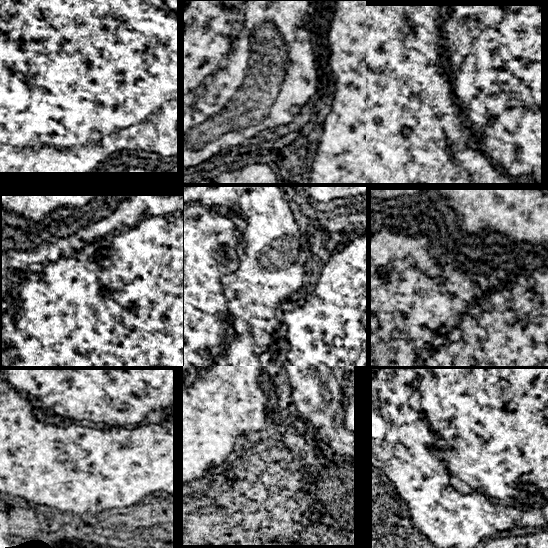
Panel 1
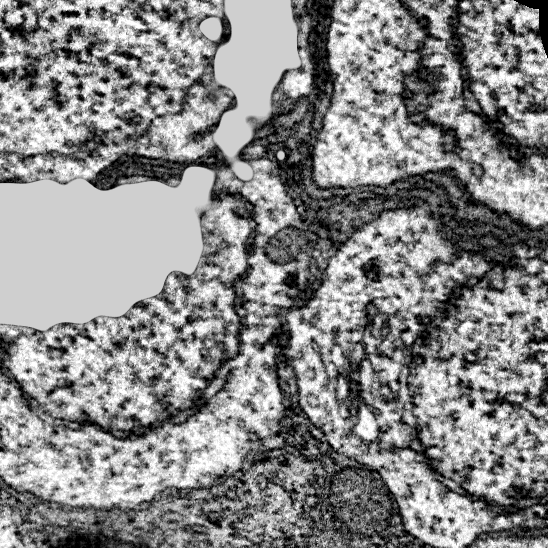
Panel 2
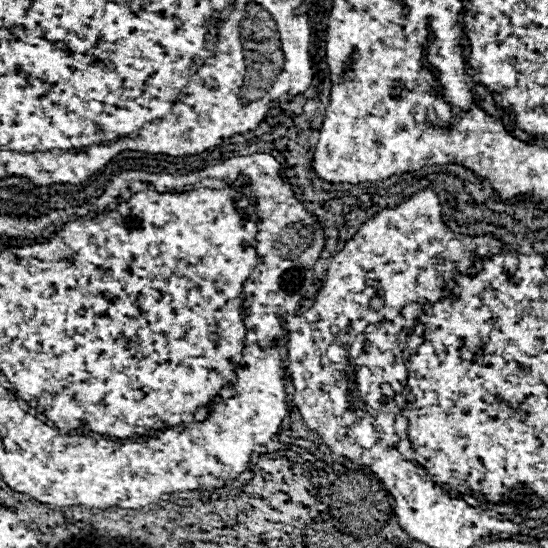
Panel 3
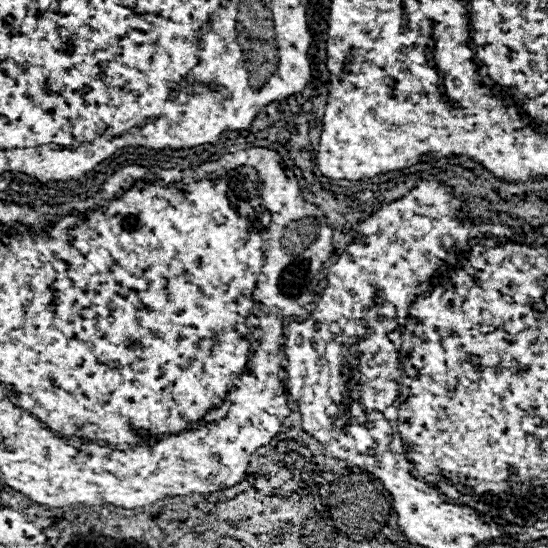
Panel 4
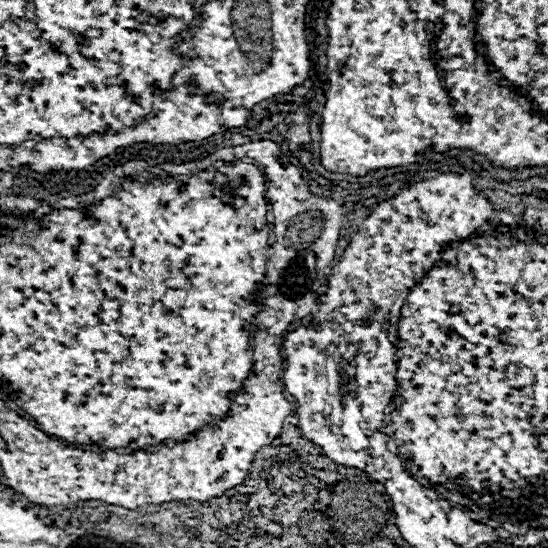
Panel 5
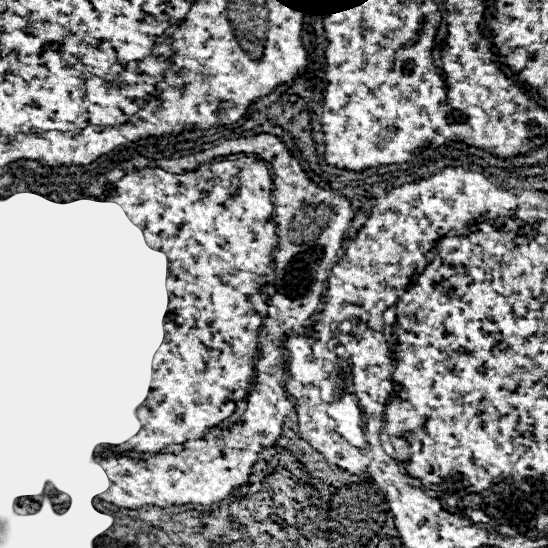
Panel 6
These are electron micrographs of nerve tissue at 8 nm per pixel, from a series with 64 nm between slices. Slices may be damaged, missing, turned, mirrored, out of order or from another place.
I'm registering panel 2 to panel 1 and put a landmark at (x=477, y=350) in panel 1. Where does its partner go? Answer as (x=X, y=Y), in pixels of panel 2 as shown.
(x=472, y=343)

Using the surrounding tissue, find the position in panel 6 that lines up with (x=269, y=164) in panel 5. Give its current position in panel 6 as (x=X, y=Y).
(x=269, y=164)

